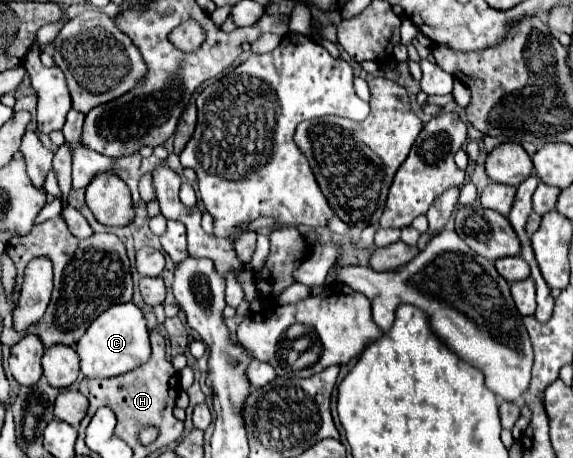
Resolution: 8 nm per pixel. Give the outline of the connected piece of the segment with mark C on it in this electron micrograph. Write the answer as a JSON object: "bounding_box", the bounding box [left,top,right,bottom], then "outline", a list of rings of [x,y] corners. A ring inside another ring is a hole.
{"bounding_box":[77,303,151,377],"outline":[[[135,303],[113,305],[101,313],[77,343],[81,373],[85,377],[115,377],[143,365],[151,355],[149,329],[141,309]]]}

